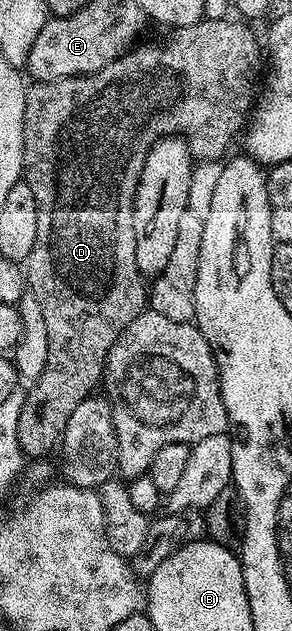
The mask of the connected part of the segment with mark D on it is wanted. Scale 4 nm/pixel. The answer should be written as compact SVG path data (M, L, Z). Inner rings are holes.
M224 17L205 19L194 23L190 27L175 30L164 41L164 45L146 45L133 48L124 56L106 63L93 73L81 77L67 77L53 81L33 80L24 91L24 171L22 180L28 184L30 191L34 191L34 203L38 203L38 239L34 239L34 251L30 251L26 262L26 285L38 299L42 307L42 315L46 319L46 335L50 339L50 351L46 355L46 367L36 381L31 382L30 388L24 393L22 415L18 415L18 443L25 458L44 459L49 456L52 448L61 444L66 423L70 423L70 414L78 408L78 403L86 399L93 392L92 389L101 384L104 375L104 365L108 362L110 347L122 335L128 324L146 309L146 281L138 271L138 259L134 255L134 199L136 188L142 175L142 167L146 163L146 155L152 150L155 141L162 137L183 137L188 150L197 162L220 161L223 153L232 145L232 140L245 128L251 114L254 98L258 93L258 78L262 73L262 45L256 42L252 34L251 24L243 20L227 21Z

